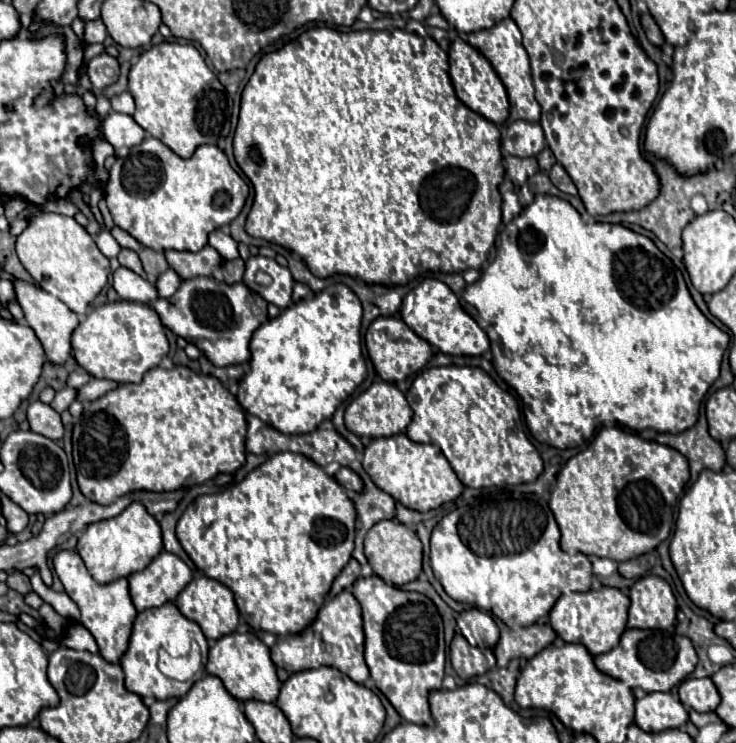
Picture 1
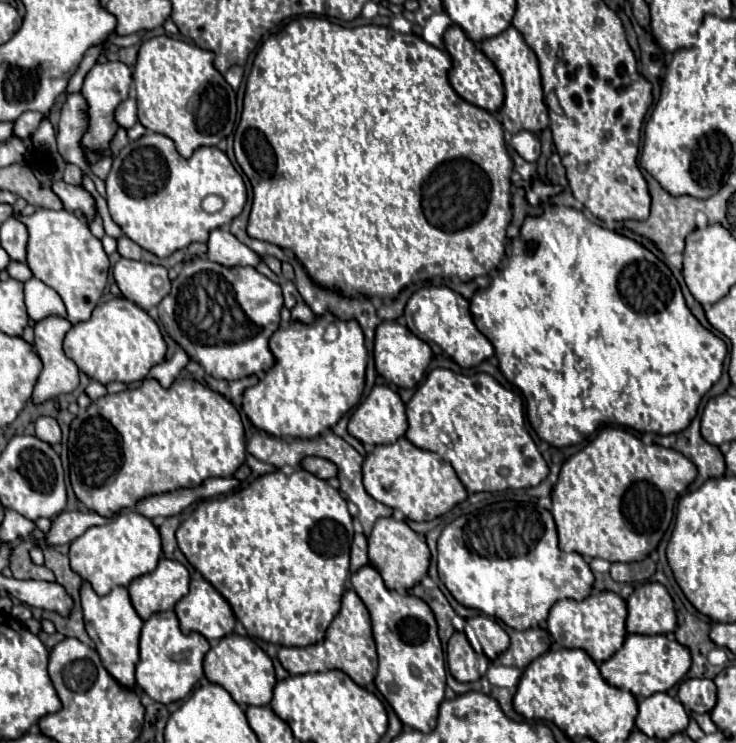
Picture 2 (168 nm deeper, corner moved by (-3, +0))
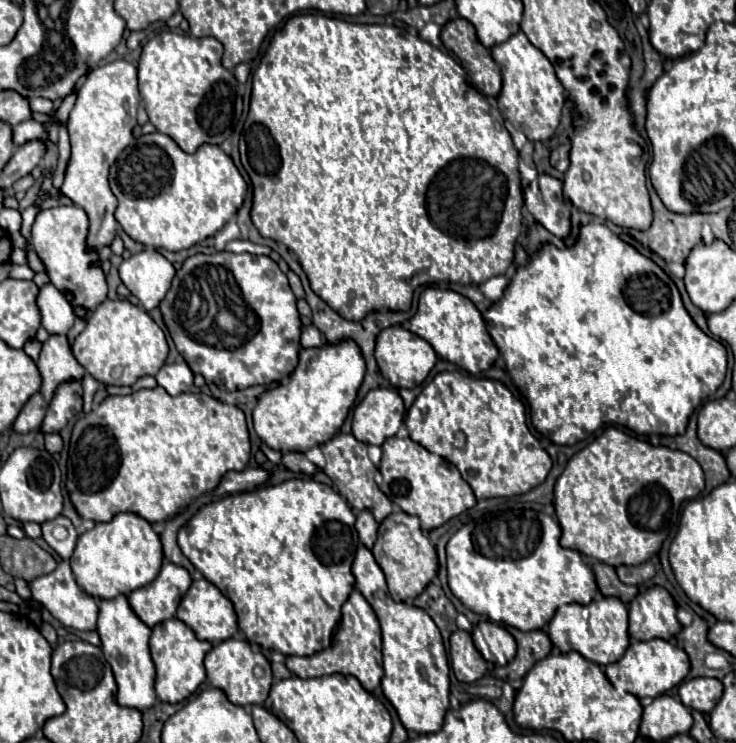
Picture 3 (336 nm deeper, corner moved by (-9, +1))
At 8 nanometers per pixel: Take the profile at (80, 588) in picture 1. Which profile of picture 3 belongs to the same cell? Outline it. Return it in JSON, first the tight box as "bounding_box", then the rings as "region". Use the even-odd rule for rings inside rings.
{"bounding_box":[98,596,156,712],"region":[[[116,596],[112,600],[100,602],[98,634],[102,640],[104,658],[110,664],[116,684],[118,684],[118,694],[116,694],[118,704],[124,708],[136,708],[140,712],[146,710],[148,706],[154,706],[154,702],[156,702],[156,692],[154,692],[156,670],[154,670],[154,662],[150,658],[150,648],[148,648],[152,630],[132,612],[126,596]]]}

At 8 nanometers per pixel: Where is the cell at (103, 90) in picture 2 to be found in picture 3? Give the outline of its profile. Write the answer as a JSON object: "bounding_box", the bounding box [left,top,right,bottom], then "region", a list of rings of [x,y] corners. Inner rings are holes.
{"bounding_box":[60,60,140,250],"region":[[[126,60],[108,62],[92,70],[76,98],[76,106],[68,116],[68,134],[70,134],[70,160],[64,172],[64,184],[60,188],[76,206],[80,206],[88,218],[88,250],[100,250],[110,246],[116,236],[116,198],[108,186],[108,170],[116,162],[118,154],[132,142],[132,130],[136,126],[140,94],[136,80],[136,66]]]}

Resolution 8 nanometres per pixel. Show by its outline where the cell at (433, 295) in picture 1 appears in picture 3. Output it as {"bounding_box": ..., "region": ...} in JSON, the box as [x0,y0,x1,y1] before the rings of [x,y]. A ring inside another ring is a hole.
{"bounding_box":[410,286,500,376],"region":[[[432,286],[425,288],[418,302],[418,312],[410,320],[410,330],[424,338],[440,358],[450,360],[452,364],[460,366],[462,370],[468,370],[474,376],[488,370],[500,354],[486,330],[486,322],[478,308],[468,298],[450,289]]]}

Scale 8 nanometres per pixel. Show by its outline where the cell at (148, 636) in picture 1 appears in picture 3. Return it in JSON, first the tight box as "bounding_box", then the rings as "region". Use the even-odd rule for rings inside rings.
{"bounding_box":[150,618,212,704],"region":[[[170,618],[152,630],[150,652],[156,666],[156,694],[162,702],[168,704],[184,702],[188,696],[192,696],[198,690],[198,686],[206,680],[206,670],[202,660],[210,648],[212,648],[210,642],[198,640],[194,632],[178,618]]]}

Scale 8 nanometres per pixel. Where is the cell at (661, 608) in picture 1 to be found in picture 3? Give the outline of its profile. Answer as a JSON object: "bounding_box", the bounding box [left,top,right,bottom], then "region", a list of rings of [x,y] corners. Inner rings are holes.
{"bounding_box":[628,586,682,640],"region":[[[652,586],[646,592],[640,592],[630,602],[628,610],[628,634],[634,640],[672,640],[682,630],[676,618],[676,604],[668,590],[664,590],[662,586]]]}

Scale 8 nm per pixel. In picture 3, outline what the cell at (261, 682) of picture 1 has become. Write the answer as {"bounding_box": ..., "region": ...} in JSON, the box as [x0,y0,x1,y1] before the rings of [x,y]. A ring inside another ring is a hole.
{"bounding_box":[204,640,272,706],"region":[[[224,640],[220,644],[216,644],[204,658],[204,666],[206,666],[206,676],[210,680],[210,684],[218,690],[222,690],[226,694],[226,698],[232,702],[232,704],[240,704],[240,706],[246,706],[246,704],[264,704],[264,700],[268,698],[268,692],[270,692],[270,684],[272,684],[272,670],[270,670],[270,664],[268,660],[252,650],[252,646],[244,640]],[[260,666],[264,670],[264,676],[262,678],[256,678],[254,676],[254,668]]]}

